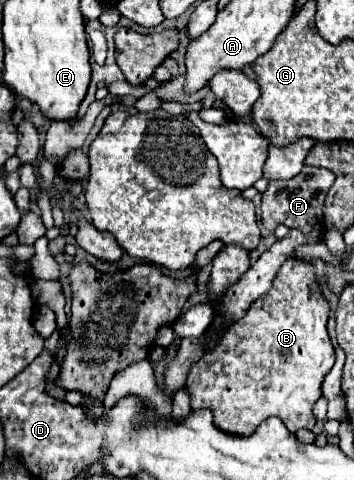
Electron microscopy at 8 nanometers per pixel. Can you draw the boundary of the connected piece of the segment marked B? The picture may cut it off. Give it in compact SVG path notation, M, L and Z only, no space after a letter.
M288 259L272 281L272 289L256 299L248 313L238 323L228 327L220 341L212 343L206 355L190 369L186 383L190 407L194 411L210 409L214 413L214 425L230 435L252 435L254 429L268 417L278 417L292 433L300 427L312 429L316 425L312 407L322 395L320 387L326 373L334 365L334 347L326 331L326 321L328 303L314 281L314 267Z

